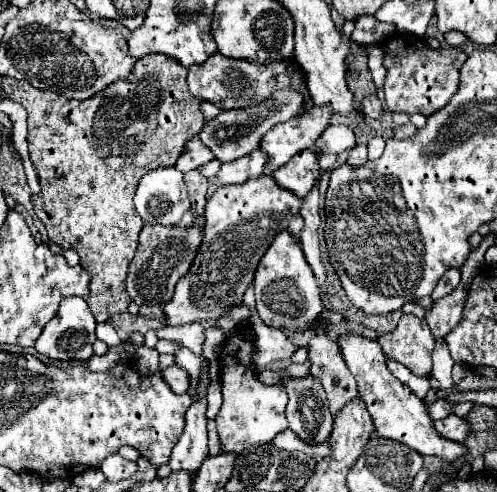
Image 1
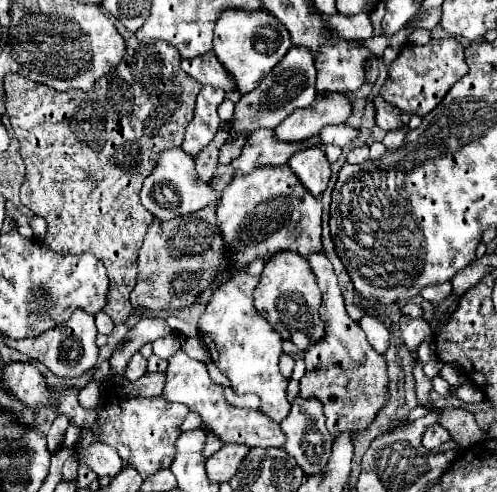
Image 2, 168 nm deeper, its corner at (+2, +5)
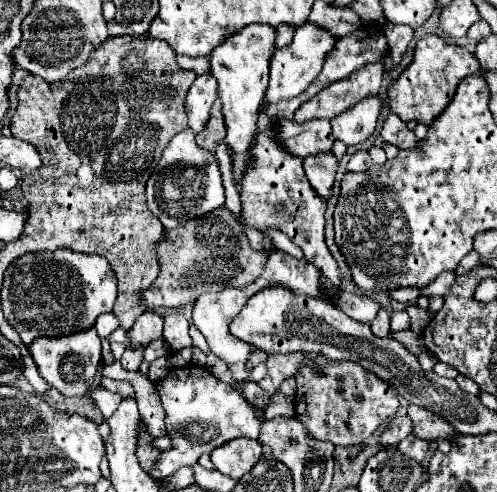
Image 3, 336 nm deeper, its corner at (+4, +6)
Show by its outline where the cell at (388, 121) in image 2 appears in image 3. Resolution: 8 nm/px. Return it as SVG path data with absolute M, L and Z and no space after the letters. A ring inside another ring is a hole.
M387 114L381 130L381 138L401 150L409 150L417 146L417 138L413 130L407 128L407 124L397 114Z

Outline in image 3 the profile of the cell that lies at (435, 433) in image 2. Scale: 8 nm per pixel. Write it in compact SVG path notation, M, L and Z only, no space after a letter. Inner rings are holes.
M409 434L405 440L401 440L401 444L399 444L397 448L399 448L405 456L415 458L415 460L421 462L421 460L425 458L425 454L429 452L429 440L421 440L421 438Z

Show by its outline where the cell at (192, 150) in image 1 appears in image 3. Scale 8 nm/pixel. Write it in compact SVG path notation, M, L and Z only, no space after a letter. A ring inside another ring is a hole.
M211 74L199 76L193 86L187 92L187 102L185 110L189 116L189 128L199 134L201 128L205 128L205 122L209 122L209 112L213 102L219 98L217 96L217 80L213 80Z

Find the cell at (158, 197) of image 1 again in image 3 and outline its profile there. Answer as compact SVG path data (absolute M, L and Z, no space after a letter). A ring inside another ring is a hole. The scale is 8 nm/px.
M191 128L183 130L167 144L155 172L147 180L145 196L149 210L161 220L165 230L171 230L177 224L185 224L191 218L197 218L205 212L223 206L225 196L217 158L195 144L195 134Z

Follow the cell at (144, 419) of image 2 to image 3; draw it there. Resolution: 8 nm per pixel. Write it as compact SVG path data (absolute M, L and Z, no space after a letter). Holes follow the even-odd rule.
M143 424L137 426L137 458L141 468L149 474L157 466L157 456L161 456L161 450L153 446L153 436L147 432Z

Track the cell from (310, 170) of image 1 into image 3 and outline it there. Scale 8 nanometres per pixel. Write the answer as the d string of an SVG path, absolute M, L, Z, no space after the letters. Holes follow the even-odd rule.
M321 152L321 156L307 156L303 160L307 180L315 192L325 200L331 196L331 188L337 172L337 158L331 152Z

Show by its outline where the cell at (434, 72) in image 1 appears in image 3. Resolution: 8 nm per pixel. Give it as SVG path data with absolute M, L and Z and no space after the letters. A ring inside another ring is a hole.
M427 34L417 42L413 52L413 62L399 74L399 78L387 90L389 108L403 122L413 120L429 126L453 98L459 80L475 72L479 72L479 62L471 52L467 52L461 46L447 44L441 36Z

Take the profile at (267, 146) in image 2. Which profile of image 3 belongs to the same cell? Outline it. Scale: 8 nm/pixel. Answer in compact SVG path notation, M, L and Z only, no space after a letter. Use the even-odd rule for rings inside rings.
M277 120L273 124L273 130L275 140L297 158L329 152L335 142L329 120L309 120L303 124L297 124L293 120Z

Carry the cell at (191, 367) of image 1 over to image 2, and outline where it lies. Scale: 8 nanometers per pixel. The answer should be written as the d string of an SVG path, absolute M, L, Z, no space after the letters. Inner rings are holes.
M177 351L169 357L169 367L165 371L167 381L163 389L163 399L169 403L183 403L189 407L189 411L197 413L203 421L201 429L211 431L221 443L243 443L249 447L281 447L283 445L283 433L279 433L279 425L271 421L263 411L259 409L243 409L233 407L225 401L223 387L213 383L205 363L189 359L183 351Z

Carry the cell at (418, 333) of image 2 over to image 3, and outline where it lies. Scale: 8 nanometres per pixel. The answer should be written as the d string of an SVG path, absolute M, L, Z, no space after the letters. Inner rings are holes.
M395 312L391 316L391 332L399 332L399 330L409 330L411 328L411 320L407 312Z

